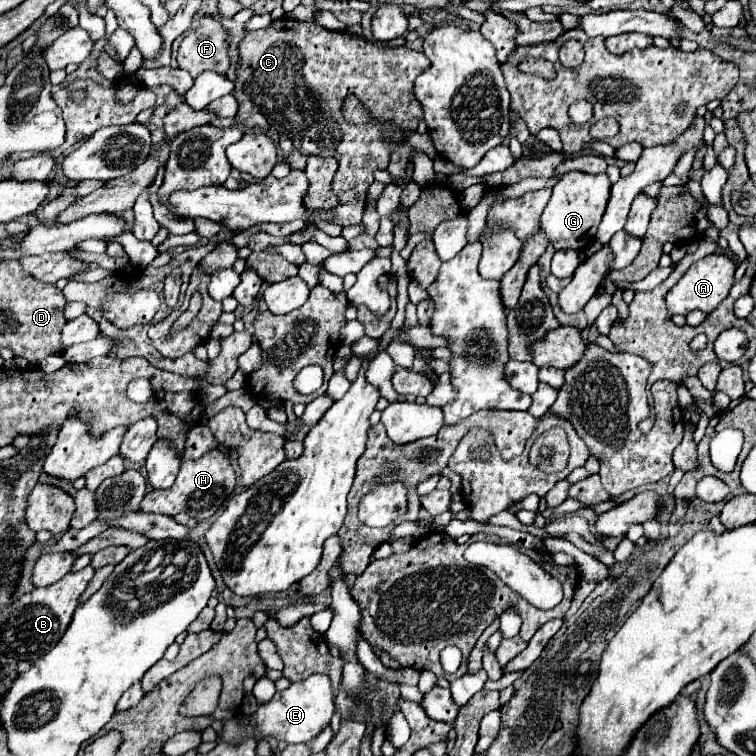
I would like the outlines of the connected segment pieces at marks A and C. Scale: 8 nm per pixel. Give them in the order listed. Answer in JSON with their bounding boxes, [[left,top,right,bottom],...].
[[666,254,736,316],[234,20,430,226]]

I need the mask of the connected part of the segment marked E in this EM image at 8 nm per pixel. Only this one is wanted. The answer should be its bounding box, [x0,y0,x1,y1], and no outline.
[218,674,334,744]

